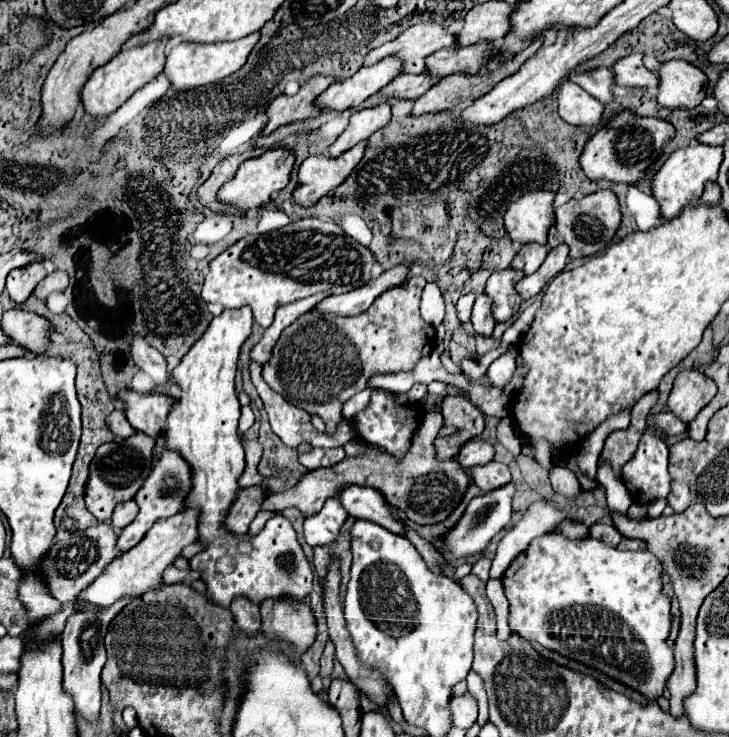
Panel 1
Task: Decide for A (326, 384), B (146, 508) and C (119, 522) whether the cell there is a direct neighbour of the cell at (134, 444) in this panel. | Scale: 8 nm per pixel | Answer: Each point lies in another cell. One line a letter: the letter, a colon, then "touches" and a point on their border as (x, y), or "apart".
A: apart
B: touches (142, 483)
C: touches (116, 505)

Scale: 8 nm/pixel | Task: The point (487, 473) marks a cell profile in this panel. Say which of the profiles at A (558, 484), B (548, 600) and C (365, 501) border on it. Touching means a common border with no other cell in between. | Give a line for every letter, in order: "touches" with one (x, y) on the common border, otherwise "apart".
A: apart
B: apart
C: apart

